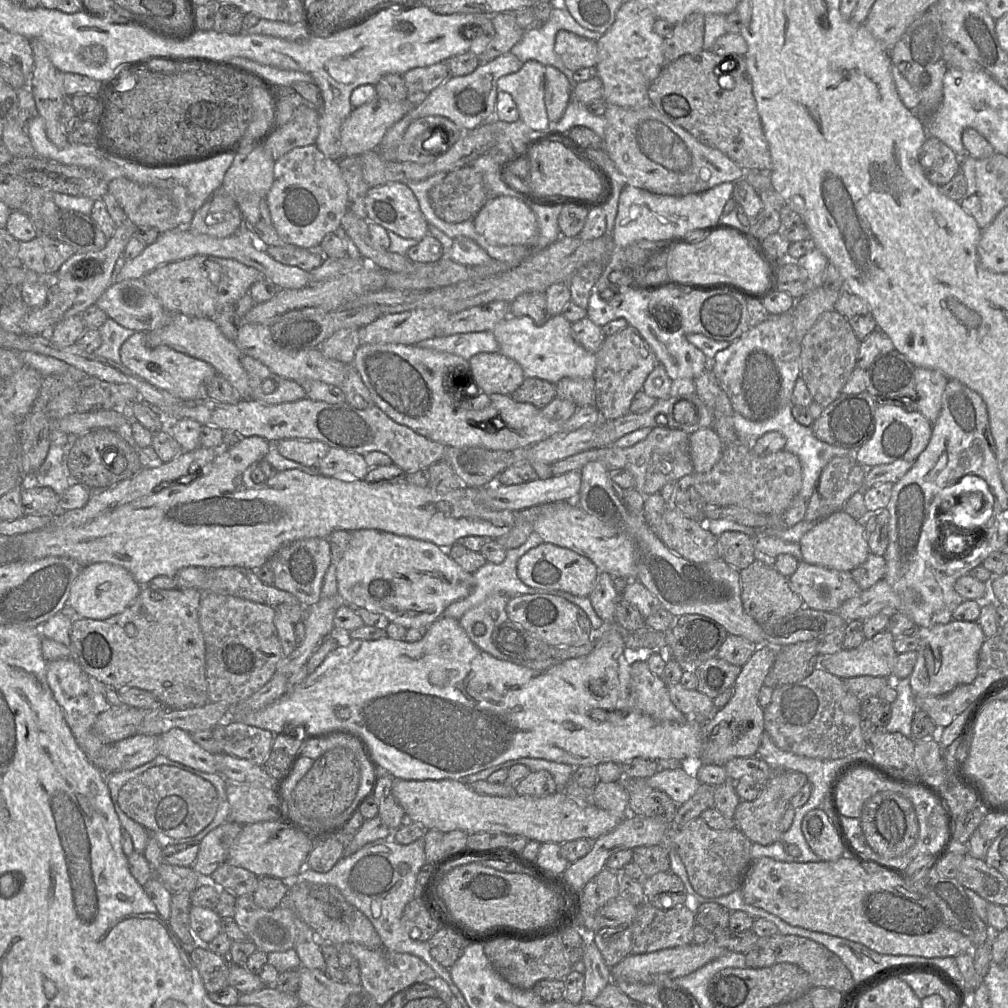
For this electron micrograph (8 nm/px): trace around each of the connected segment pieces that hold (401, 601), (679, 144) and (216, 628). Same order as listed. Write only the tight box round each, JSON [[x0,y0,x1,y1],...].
[[335,529,474,628],[603,105,745,196],[199,592,283,705]]

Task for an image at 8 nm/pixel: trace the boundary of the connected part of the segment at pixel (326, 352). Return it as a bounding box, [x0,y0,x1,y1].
[318,328,360,364]

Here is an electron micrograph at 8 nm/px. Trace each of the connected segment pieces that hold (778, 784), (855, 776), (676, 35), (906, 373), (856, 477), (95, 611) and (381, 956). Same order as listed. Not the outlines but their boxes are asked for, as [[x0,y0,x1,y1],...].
[[734,771,808,845],[837,765,903,819],[663,13,705,64],[866,349,917,411],[804,452,865,521],[67,562,142,620],[340,943,436,1007]]

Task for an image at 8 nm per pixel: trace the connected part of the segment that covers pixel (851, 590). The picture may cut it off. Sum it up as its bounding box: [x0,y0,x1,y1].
[788,561,861,612]

